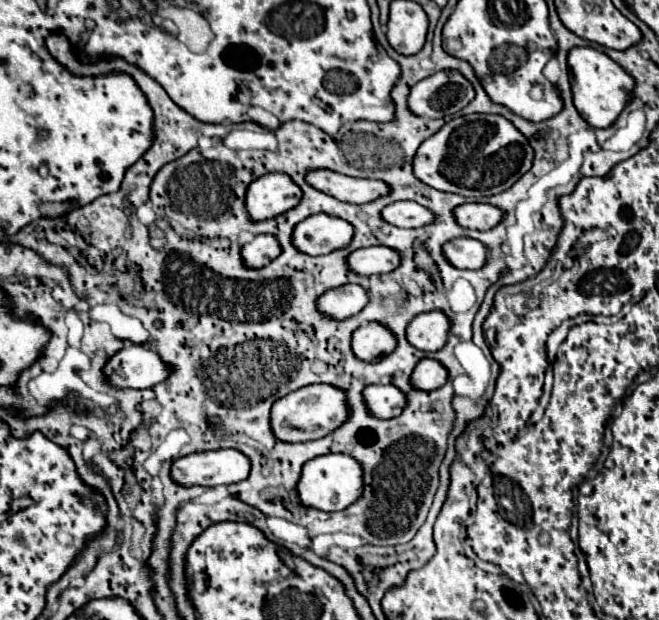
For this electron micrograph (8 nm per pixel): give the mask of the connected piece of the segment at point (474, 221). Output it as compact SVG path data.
M463 204L455 208L457 224L463 228L475 228L475 230L491 230L495 228L503 218L505 212L493 204Z

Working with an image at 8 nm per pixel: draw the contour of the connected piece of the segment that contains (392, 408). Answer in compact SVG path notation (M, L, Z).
M375 384L375 386L367 386L363 390L367 408L373 416L377 418L395 418L397 414L401 414L401 410L405 410L405 394L401 394L401 390L397 390L397 386L393 384Z

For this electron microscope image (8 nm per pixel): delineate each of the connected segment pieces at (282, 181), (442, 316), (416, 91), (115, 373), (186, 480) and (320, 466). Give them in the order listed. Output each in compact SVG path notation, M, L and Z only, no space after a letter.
M271 172L265 174L261 178L257 178L255 182L249 184L247 190L247 212L251 214L253 220L267 220L267 218L275 218L277 214L285 214L287 210L291 210L293 206L297 206L297 202L301 200L301 188L293 182L293 178L289 178L289 174L283 172Z
M441 310L419 314L407 326L407 340L425 352L435 352L445 346L451 330L451 318Z
M441 70L411 88L409 108L417 116L443 118L463 110L473 98L475 88L461 72Z
M127 344L123 350L109 358L103 372L117 388L143 390L163 382L173 372L173 366L165 366L161 356L147 346Z
M215 450L183 456L173 462L171 478L183 486L229 486L249 476L251 462L239 450Z
M325 454L321 458L313 458L303 466L303 474L297 484L297 490L299 490L299 500L305 506L319 508L325 512L345 510L347 506L357 502L357 498L361 498L361 490L363 490L361 464L349 454Z

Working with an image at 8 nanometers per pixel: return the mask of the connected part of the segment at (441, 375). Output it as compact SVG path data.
M423 358L411 376L411 382L415 388L419 390L435 390L439 386L443 386L449 378L449 370L437 362L435 358Z

